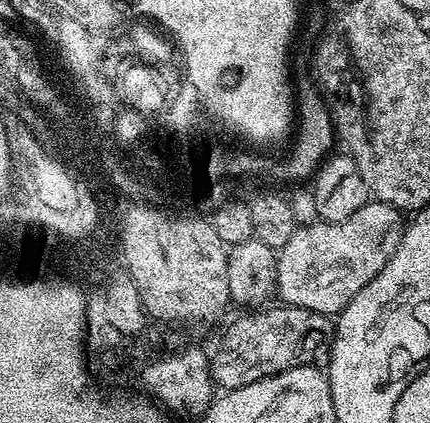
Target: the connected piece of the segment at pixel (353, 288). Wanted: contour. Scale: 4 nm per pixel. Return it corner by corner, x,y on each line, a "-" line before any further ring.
375,199
367,201
356,215
340,219
340,223
319,219
313,225
295,228
292,239
276,253
277,296
282,296
287,306
327,315
341,313
353,297
384,271
396,247
400,247
403,228
403,210

